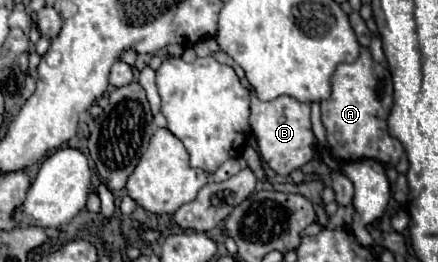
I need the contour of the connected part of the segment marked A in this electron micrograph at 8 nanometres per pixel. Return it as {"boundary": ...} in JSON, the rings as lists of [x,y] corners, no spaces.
{"boundary":[[[362,48],[356,62],[338,66],[332,78],[332,94],[330,98],[322,100],[320,106],[328,146],[338,160],[350,162],[370,158],[388,166],[398,164],[400,156],[404,154],[404,146],[388,134],[388,114],[394,106],[390,70],[374,62],[368,48]]]}

